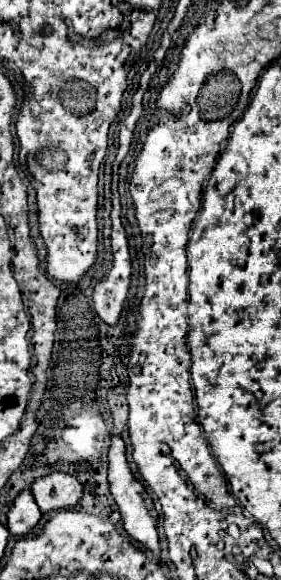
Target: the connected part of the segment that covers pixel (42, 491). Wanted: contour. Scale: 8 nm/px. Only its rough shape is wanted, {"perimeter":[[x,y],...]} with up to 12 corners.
{"perimeter":[[54,472],[34,482],[42,512],[82,500],[78,478]]}

